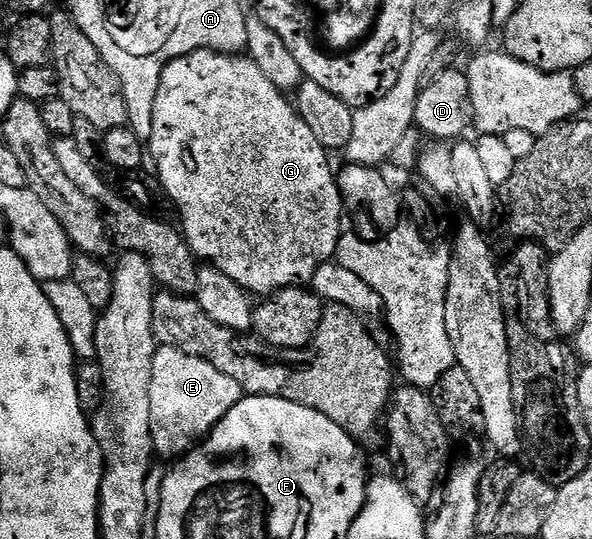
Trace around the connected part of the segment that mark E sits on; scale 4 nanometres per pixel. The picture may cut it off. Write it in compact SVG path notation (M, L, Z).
M160 345L152 360L152 374L150 375L150 431L152 432L152 447L157 454L171 459L179 459L204 440L211 433L216 424L237 403L240 402L242 390L230 375L222 375L218 367L208 361L198 359L194 355L186 355L172 345Z

